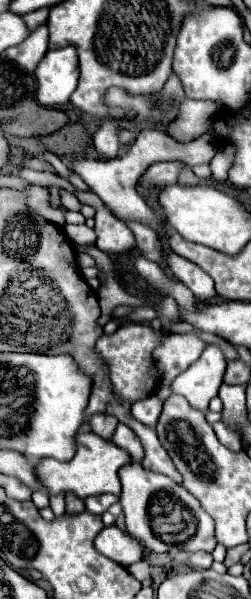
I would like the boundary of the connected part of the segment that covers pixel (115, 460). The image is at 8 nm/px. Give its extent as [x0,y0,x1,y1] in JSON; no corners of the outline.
[37,432,133,498]

